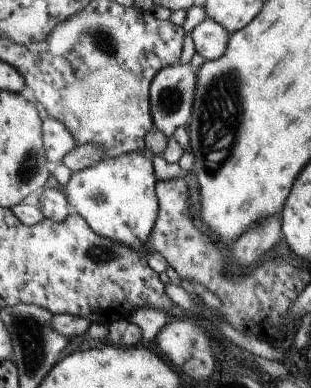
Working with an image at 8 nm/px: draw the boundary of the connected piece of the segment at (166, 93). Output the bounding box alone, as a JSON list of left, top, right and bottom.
[150,64,196,138]

